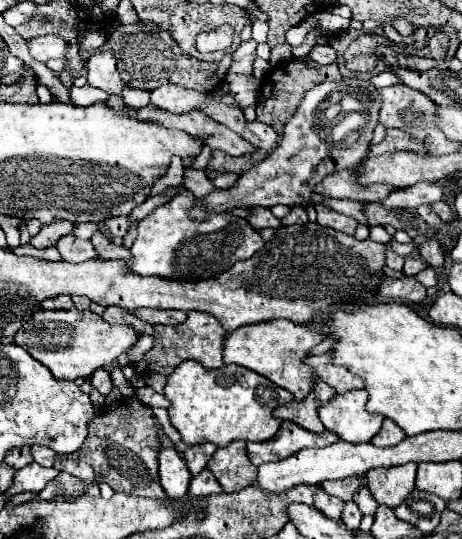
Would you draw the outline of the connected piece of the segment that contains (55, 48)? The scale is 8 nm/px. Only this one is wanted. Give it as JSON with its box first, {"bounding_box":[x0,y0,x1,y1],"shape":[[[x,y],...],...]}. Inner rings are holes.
{"bounding_box":[29,35,69,63],"shape":[[[41,35],[29,41],[29,51],[33,59],[43,61],[43,63],[47,63],[49,59],[65,61],[67,49],[69,49],[69,43],[59,35]]]}

